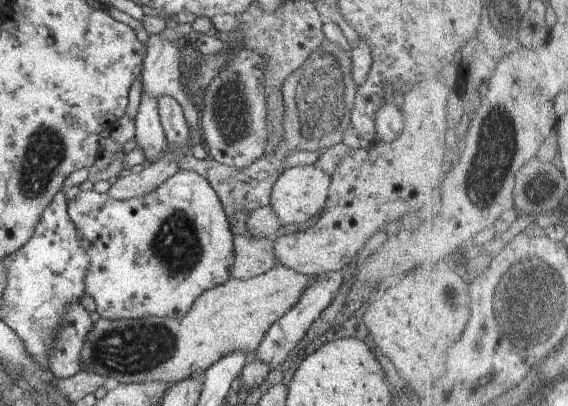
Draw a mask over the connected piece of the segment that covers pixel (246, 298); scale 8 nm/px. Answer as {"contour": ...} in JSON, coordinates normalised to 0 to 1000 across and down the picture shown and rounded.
{"contour":[[[488,648],[474,667],[437,690],[405,685],[394,700],[359,717],[340,744],[333,771],[319,786],[259,778],[246,788],[174,788],[162,800],[146,847],[141,882],[148,909],[171,916],[202,946],[252,941],[315,941],[343,914],[363,911],[393,877],[414,865],[431,872],[449,865],[475,800],[498,781],[526,739],[535,714],[555,692],[555,680],[533,677]]]}

